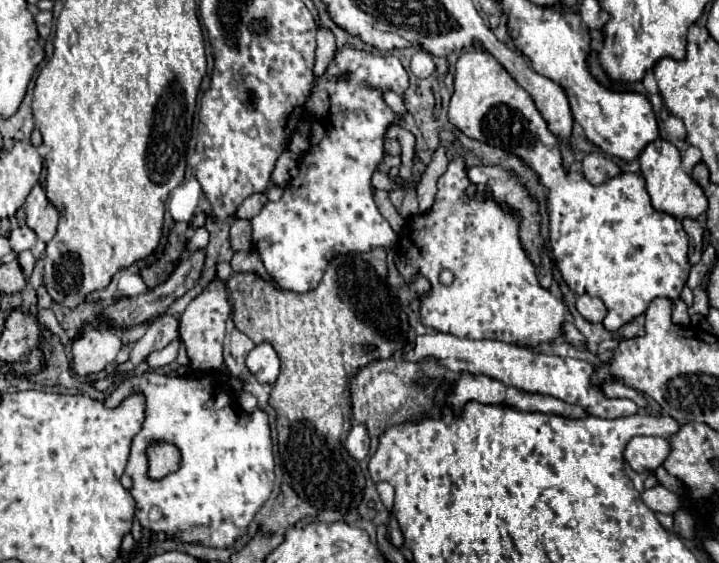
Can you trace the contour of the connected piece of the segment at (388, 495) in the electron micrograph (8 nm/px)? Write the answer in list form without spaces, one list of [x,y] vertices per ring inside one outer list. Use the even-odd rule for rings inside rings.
[[[379,482],[376,488],[382,503],[391,511],[394,504],[394,488],[388,482]]]

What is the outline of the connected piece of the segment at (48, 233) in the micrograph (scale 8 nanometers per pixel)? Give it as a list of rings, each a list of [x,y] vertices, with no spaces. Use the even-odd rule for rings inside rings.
[[[38,181],[26,199],[26,223],[36,231],[40,241],[48,243],[58,227],[60,213],[54,203],[46,197],[46,183]]]

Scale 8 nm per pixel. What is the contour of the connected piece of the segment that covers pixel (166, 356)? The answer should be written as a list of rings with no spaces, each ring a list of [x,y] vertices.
[[[172,341],[172,343],[170,343],[168,347],[164,347],[162,351],[150,353],[148,359],[146,359],[148,367],[150,367],[150,369],[160,369],[160,367],[168,365],[168,363],[170,363],[170,357],[176,357],[176,353],[178,353],[178,345],[180,345],[180,341]]]

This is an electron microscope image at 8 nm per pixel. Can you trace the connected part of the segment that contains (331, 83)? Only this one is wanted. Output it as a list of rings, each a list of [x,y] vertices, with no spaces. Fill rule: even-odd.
[[[342,49],[332,59],[324,77],[318,79],[312,95],[306,101],[306,117],[312,123],[310,135],[310,149],[300,157],[298,169],[300,175],[292,179],[280,201],[268,201],[262,211],[250,221],[252,223],[252,243],[256,253],[264,261],[266,271],[270,277],[288,291],[306,293],[316,289],[322,273],[326,271],[330,259],[340,253],[358,251],[366,253],[372,247],[394,247],[398,235],[392,231],[388,221],[376,209],[372,199],[372,183],[370,177],[376,171],[376,165],[384,157],[384,133],[388,125],[396,121],[396,113],[382,101],[382,91],[392,89],[402,95],[408,87],[408,73],[404,71],[402,63],[394,55],[370,55],[356,49]],[[348,71],[348,81],[334,81],[340,73]]]

